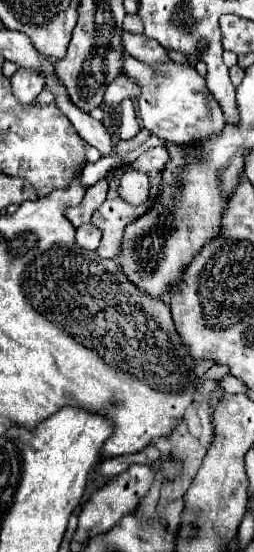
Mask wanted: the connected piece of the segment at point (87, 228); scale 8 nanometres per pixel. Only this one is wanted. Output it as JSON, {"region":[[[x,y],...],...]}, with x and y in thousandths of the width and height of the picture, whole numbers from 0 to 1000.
{"region":[[[339,404],[339,408],[299,415],[299,437],[307,437],[307,444],[323,444],[339,451],[386,451],[394,433],[402,433],[402,422],[362,404]]]}

